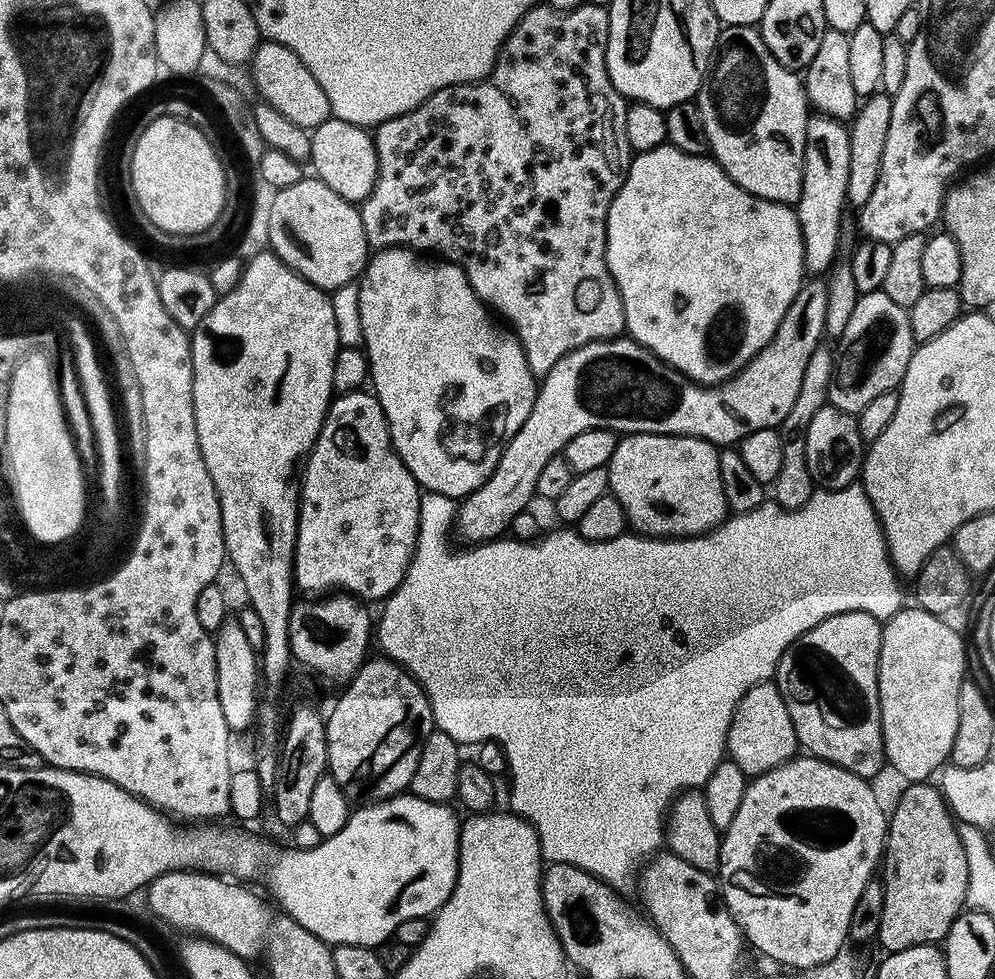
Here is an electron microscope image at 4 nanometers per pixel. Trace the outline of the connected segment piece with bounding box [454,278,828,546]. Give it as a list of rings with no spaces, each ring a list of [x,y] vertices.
[[[820,278],[805,279],[804,285],[798,290],[798,294],[794,298],[794,302],[790,302],[790,310],[786,310],[786,314],[782,318],[782,322],[778,326],[778,330],[774,334],[774,338],[770,338],[768,345],[763,348],[758,355],[747,364],[741,372],[736,372],[721,384],[695,384],[692,380],[687,380],[684,375],[677,372],[675,368],[669,368],[663,360],[643,348],[641,344],[637,344],[631,338],[613,338],[610,340],[595,340],[586,346],[578,346],[572,352],[567,352],[565,356],[557,362],[557,364],[548,371],[539,381],[536,390],[536,401],[530,410],[530,414],[526,418],[526,422],[522,422],[522,426],[518,430],[518,434],[514,434],[514,438],[510,438],[510,442],[502,450],[502,458],[498,462],[498,466],[490,474],[490,478],[482,486],[478,486],[478,490],[474,490],[468,496],[463,497],[459,501],[456,510],[456,522],[454,525],[455,535],[460,535],[461,541],[467,542],[469,545],[486,544],[490,540],[497,540],[503,537],[509,531],[514,522],[515,516],[522,514],[529,507],[531,500],[537,499],[536,487],[538,486],[538,478],[542,475],[542,469],[546,466],[546,462],[550,462],[555,456],[563,453],[566,442],[570,442],[570,438],[575,438],[578,434],[582,434],[586,430],[594,430],[595,428],[609,428],[617,434],[631,434],[634,432],[653,432],[654,434],[666,434],[667,436],[693,436],[694,438],[702,438],[709,440],[710,443],[717,446],[736,446],[741,440],[745,440],[750,434],[754,434],[754,430],[766,430],[767,428],[779,429],[784,423],[786,414],[790,414],[791,408],[794,407],[794,398],[798,398],[798,389],[802,387],[802,374],[806,374],[806,362],[810,362],[810,354],[814,354],[814,350],[821,347],[824,336],[824,323],[828,320],[828,288],[823,284]]]

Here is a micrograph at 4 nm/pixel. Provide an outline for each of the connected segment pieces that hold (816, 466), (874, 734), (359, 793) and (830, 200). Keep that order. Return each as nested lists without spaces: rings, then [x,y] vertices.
[[[825,406],[818,410],[818,414],[814,414],[814,418],[810,418],[802,435],[806,446],[806,466],[810,466],[813,485],[833,492],[857,483],[862,472],[866,441],[858,434],[853,413]]]
[[[865,612],[834,614],[784,651],[774,677],[790,710],[799,747],[865,778],[886,768],[878,698],[881,627],[881,621]]]
[[[385,656],[377,657],[367,659],[343,687],[343,693],[325,719],[327,771],[354,804],[376,803],[403,793],[412,783],[424,740],[435,727],[432,704],[420,683],[400,664]]]
[[[809,115],[802,170],[802,194],[794,205],[804,243],[804,266],[809,273],[822,274],[840,246],[840,223],[846,209],[846,178],[850,178],[848,128],[833,116]]]

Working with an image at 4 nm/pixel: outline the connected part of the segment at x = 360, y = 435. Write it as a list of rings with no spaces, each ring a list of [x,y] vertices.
[[[357,390],[337,395],[328,406],[328,412],[324,415],[324,421],[320,427],[320,433],[316,435],[316,441],[312,449],[306,453],[306,463],[303,465],[304,477],[298,480],[298,499],[300,501],[300,513],[296,519],[296,557],[292,560],[294,569],[294,584],[304,594],[332,594],[339,590],[344,594],[351,594],[365,602],[383,601],[404,580],[404,571],[408,569],[412,561],[412,554],[416,551],[416,544],[420,535],[420,497],[422,489],[416,483],[416,479],[410,474],[410,470],[402,462],[397,454],[396,447],[392,445],[392,435],[386,422],[386,414],[378,402],[378,398],[368,390]]]

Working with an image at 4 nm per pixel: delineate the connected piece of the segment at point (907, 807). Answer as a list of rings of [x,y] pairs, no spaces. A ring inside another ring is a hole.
[[[912,782],[907,785],[908,789],[896,800],[896,809],[891,809],[888,816],[888,839],[884,845],[884,854],[882,857],[882,883],[884,886],[884,901],[882,902],[882,922],[878,933],[878,944],[884,947],[885,953],[897,952],[898,950],[910,950],[910,946],[922,946],[923,944],[939,945],[944,936],[950,930],[961,912],[965,911],[965,900],[967,898],[967,862],[966,850],[962,846],[962,841],[958,836],[956,829],[957,821],[954,819],[952,809],[949,808],[941,789],[932,782]]]

